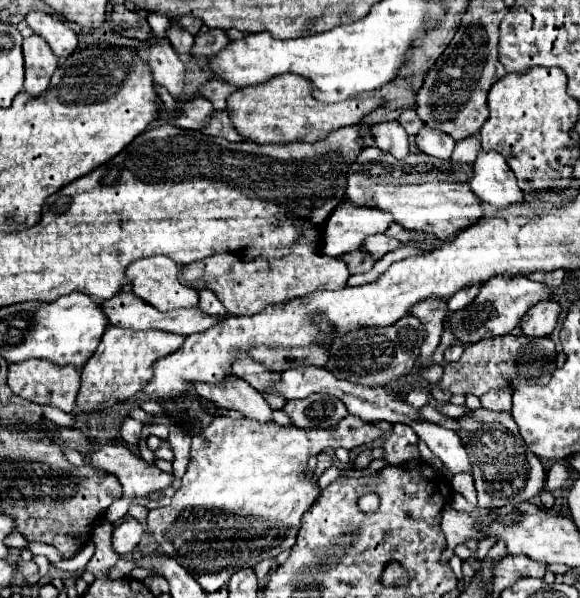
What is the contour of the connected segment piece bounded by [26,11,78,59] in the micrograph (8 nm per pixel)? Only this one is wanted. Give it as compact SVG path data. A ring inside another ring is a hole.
M44 11L30 13L26 17L26 23L34 33L42 35L48 41L54 55L60 59L66 59L78 47L76 31L70 25L66 25L64 21L54 19L52 15L48 15Z

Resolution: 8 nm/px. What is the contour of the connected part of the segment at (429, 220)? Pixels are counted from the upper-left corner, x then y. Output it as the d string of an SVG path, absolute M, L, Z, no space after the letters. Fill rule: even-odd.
M368 147L350 167L346 199L356 205L374 201L376 209L392 213L406 229L432 233L440 241L452 241L464 227L486 217L480 207L482 201L466 187L466 179L470 179L470 167L452 159L440 161L426 153L410 153L406 159L394 159L394 155L384 155L378 147Z

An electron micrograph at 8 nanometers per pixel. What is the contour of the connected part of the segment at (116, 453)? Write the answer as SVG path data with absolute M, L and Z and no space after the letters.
M96 443L96 445L94 445L94 453L92 453L92 465L104 469L106 473L116 475L118 481L122 483L124 491L126 491L126 497L114 501L114 503L110 505L110 509L106 511L106 519L108 519L110 523L120 521L120 519L128 513L128 509L130 509L130 505L132 505L134 499L140 499L140 497L144 499L148 493L166 489L166 487L174 481L174 477L172 477L170 473L160 471L154 463L146 463L142 457L134 455L134 453L132 453L128 447L124 447L124 445L98 445L98 443Z

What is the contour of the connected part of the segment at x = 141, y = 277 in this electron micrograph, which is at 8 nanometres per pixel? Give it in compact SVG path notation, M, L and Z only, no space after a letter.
M170 257L138 259L126 269L126 275L132 279L132 293L158 311L198 305L198 289L178 281L178 265Z

